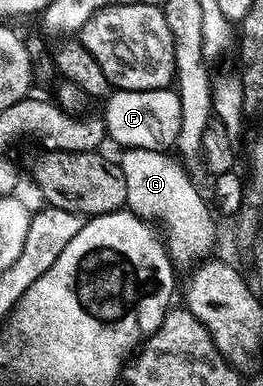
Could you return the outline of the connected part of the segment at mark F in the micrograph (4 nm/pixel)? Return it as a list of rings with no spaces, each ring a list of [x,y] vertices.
[[[153,88],[143,92],[114,90],[109,93],[106,102],[106,136],[122,144],[123,149],[143,148],[165,152],[175,147],[181,130],[180,98],[177,91],[170,88]]]

